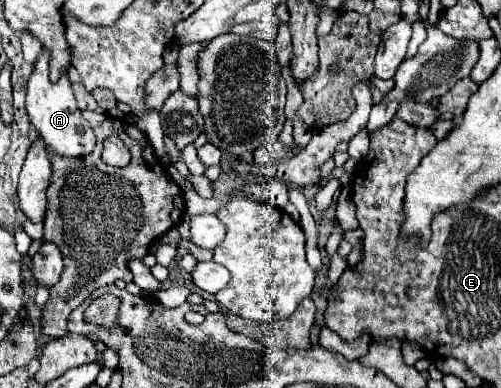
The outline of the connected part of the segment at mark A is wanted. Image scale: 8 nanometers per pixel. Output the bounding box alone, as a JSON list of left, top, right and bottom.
[26,51,96,157]

